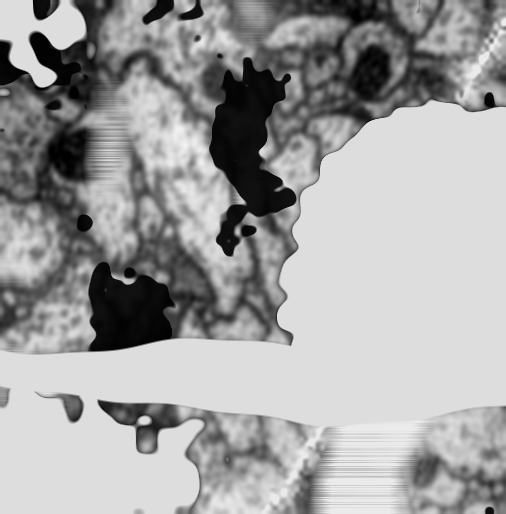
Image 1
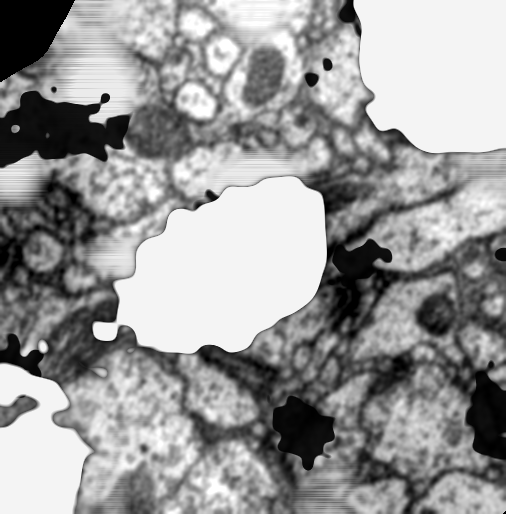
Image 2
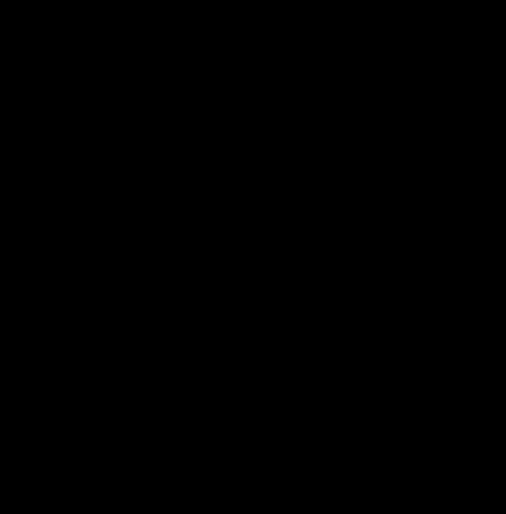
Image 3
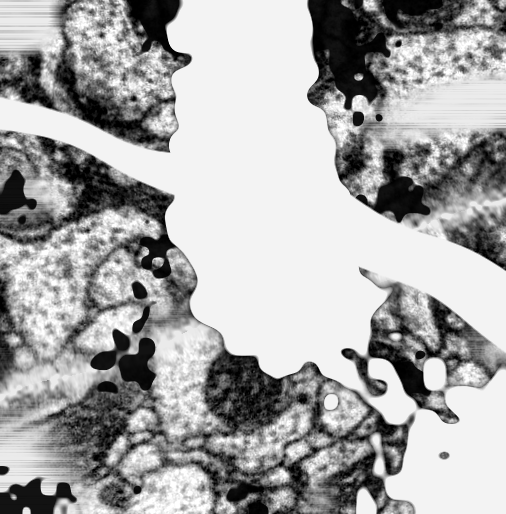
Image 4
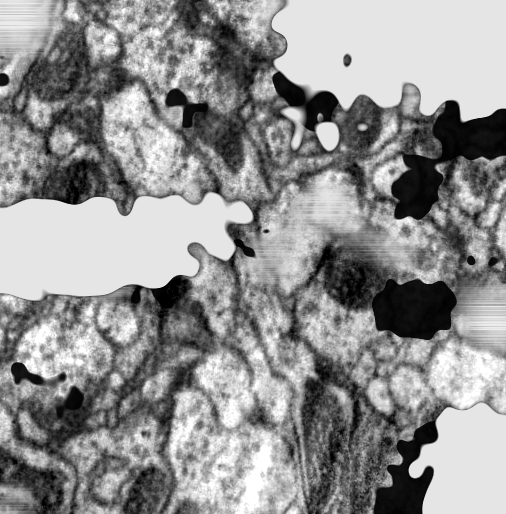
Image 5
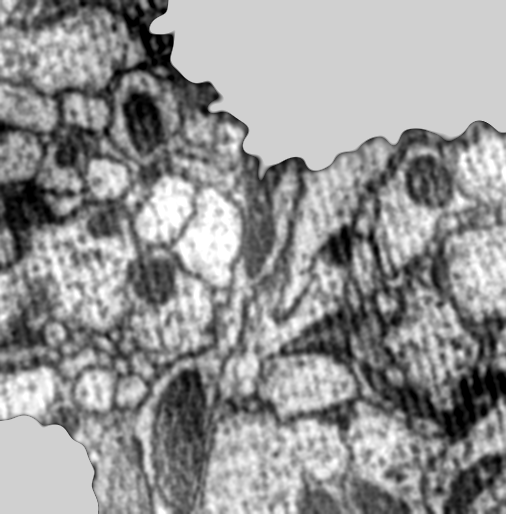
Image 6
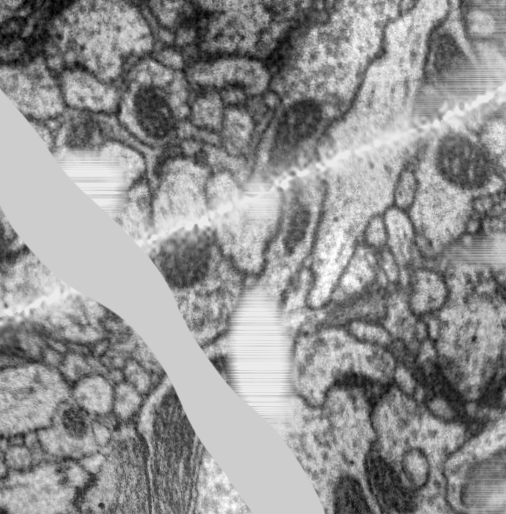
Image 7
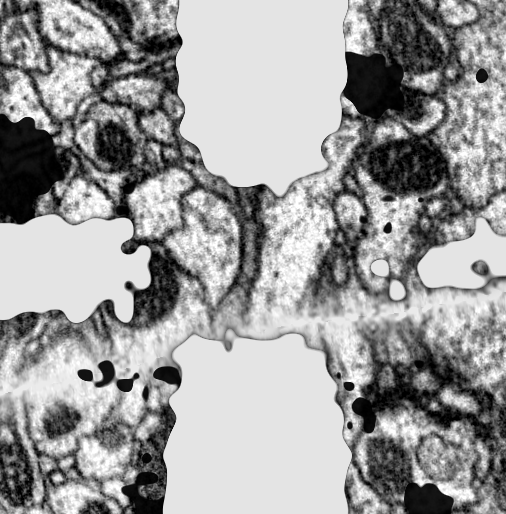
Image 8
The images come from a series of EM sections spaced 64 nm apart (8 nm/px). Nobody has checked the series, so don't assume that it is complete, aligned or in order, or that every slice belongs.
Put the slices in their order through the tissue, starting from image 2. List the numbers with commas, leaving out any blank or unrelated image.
2, 6, 7, 5, 1, 4, 8

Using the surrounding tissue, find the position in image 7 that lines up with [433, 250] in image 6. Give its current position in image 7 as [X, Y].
[470, 227]

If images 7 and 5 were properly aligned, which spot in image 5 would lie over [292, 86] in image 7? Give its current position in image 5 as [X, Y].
[222, 97]

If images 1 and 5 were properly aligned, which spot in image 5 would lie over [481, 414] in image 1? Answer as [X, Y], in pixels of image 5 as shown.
[489, 370]

